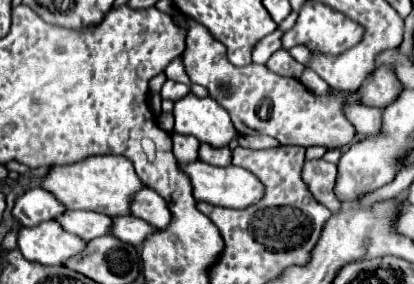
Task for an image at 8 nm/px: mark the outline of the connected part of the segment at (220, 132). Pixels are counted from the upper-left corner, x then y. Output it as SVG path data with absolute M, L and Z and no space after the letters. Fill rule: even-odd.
M194 94L184 96L180 102L174 102L174 132L196 136L200 142L210 144L212 148L228 146L236 138L236 128L224 108L216 100L198 98Z

